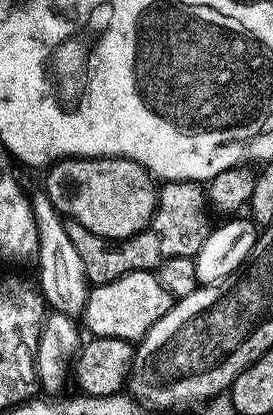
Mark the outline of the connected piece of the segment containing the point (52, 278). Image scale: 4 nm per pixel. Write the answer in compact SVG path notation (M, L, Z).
M37 192L36 195L31 195L30 203L38 228L38 267L40 266L38 289L43 294L45 303L53 311L79 315L86 304L90 289L88 277L82 268L82 256L78 256L70 236L66 236L65 219L54 208L54 204L50 204L50 196Z

